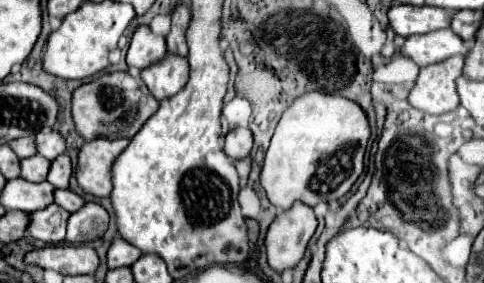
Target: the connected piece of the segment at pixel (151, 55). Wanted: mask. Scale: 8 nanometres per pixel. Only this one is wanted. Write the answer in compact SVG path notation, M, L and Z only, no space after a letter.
M140 25L134 29L126 61L132 69L140 71L144 67L150 67L158 59L166 55L166 41L162 35L154 33L150 27Z

